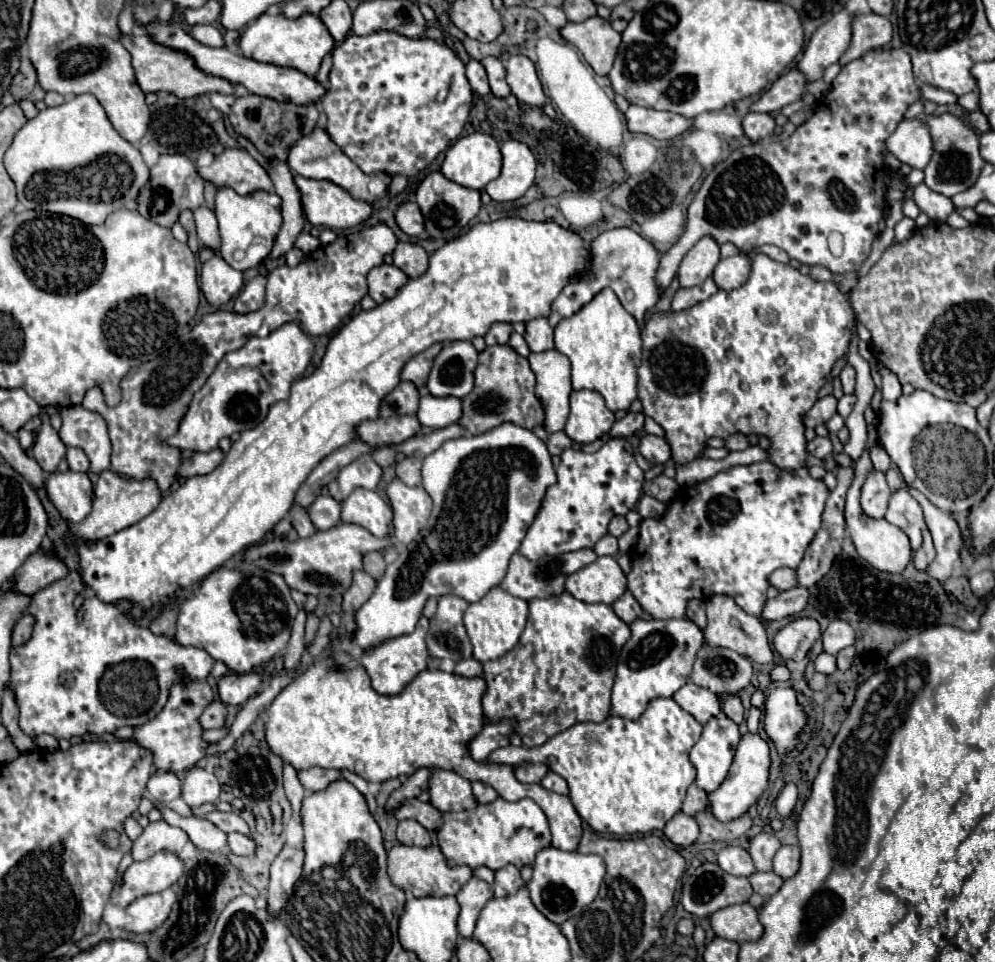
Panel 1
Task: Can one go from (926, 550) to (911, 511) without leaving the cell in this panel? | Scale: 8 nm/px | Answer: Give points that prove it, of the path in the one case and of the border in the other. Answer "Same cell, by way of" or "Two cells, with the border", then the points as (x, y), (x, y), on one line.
Two cells, with the border (913, 552), (916, 552), (922, 546), (922, 531), (925, 528), (927, 528)

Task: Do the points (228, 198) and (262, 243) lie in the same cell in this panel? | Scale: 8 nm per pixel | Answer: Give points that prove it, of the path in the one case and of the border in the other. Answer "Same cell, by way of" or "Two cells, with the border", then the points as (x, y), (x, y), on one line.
Same cell, by way of (269, 239)

